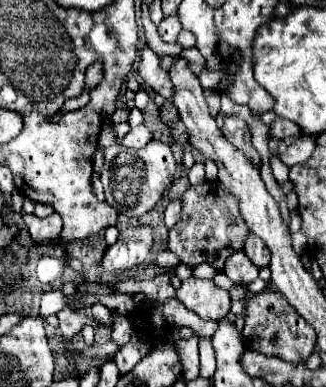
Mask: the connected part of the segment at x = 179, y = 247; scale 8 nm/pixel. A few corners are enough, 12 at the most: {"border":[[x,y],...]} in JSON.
{"border":[[205,179],[183,193],[169,249],[223,269],[251,229],[239,199]]}

